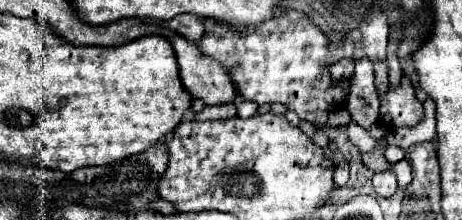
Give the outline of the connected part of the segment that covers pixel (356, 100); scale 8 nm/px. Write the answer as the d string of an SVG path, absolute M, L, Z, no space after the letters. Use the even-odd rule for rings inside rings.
M367 58L355 62L355 74L351 78L345 106L351 118L363 128L369 128L379 120L379 96L373 84L373 64L369 64Z

